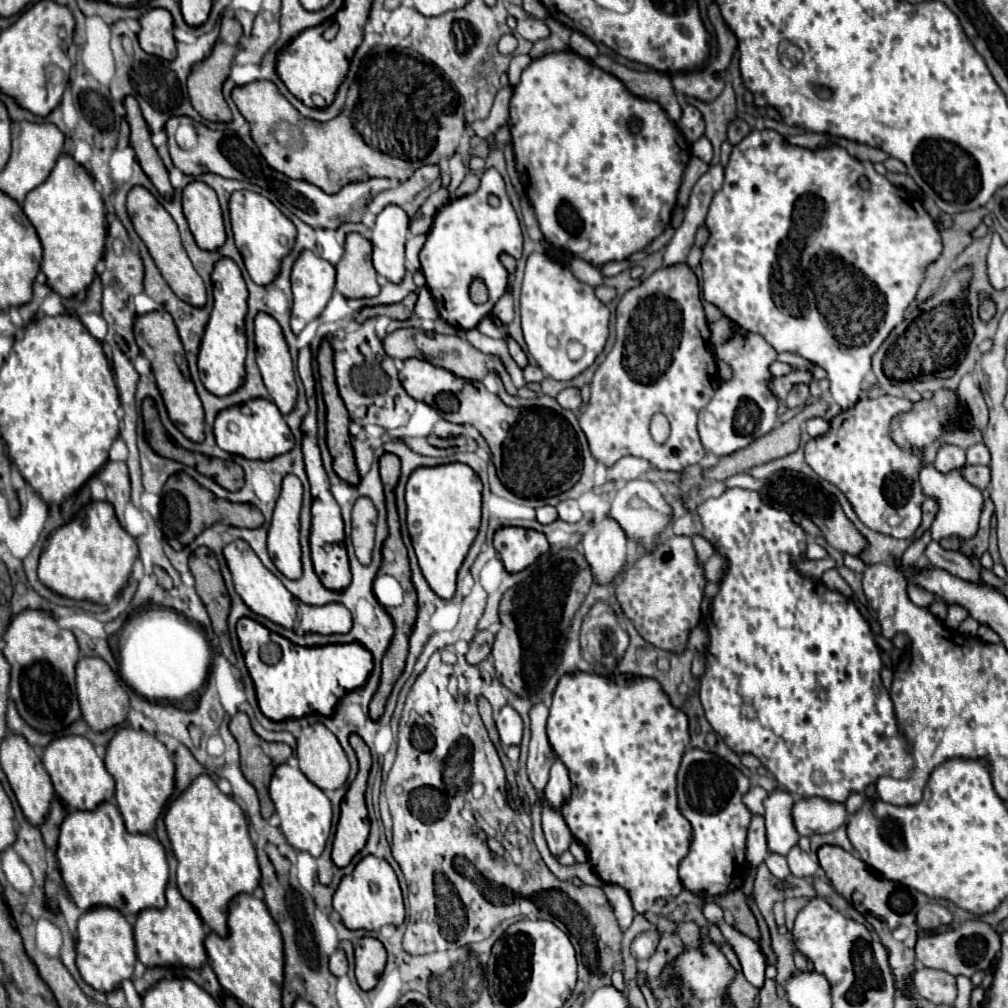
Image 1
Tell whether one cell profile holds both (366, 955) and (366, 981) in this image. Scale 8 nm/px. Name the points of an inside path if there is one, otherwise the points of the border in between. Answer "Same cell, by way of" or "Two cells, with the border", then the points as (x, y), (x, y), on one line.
Same cell, by way of (365, 968)

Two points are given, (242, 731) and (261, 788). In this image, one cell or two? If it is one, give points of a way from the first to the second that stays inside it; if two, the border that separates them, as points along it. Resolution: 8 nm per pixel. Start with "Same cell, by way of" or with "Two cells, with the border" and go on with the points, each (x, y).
Same cell, by way of (254, 760)

